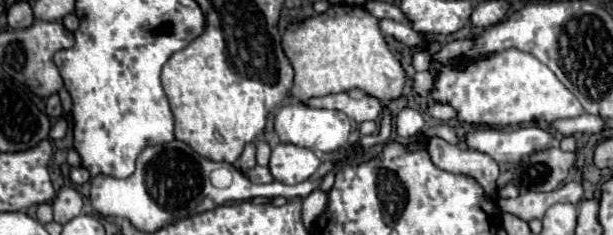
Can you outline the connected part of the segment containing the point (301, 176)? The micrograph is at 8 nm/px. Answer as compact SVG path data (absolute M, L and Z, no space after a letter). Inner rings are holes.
M279 143L271 151L269 171L277 181L285 185L293 185L307 181L317 171L319 165L321 161L311 149L297 147L291 143Z

